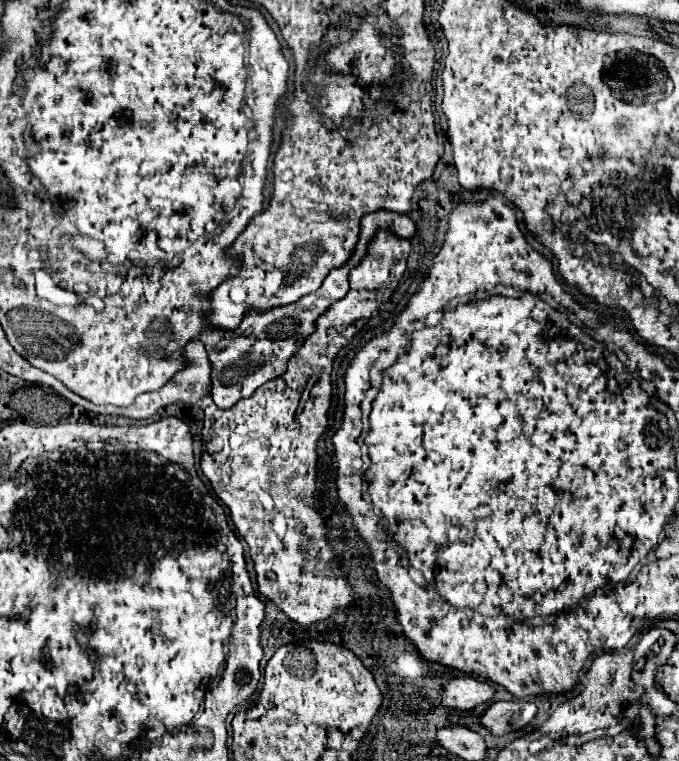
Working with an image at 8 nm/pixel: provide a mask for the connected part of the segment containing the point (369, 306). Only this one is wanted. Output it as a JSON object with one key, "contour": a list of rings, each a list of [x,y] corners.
{"contour":[[[377,236],[369,256],[357,268],[353,268],[349,276],[349,294],[333,304],[333,308],[321,316],[321,320],[317,320],[317,332],[305,340],[301,352],[289,360],[285,376],[263,384],[251,398],[237,402],[233,408],[221,410],[221,416],[213,420],[213,436],[209,436],[209,440],[201,440],[201,470],[211,482],[215,494],[229,508],[239,536],[249,544],[249,554],[257,574],[257,590],[277,608],[281,608],[289,620],[301,626],[323,622],[331,618],[339,608],[351,608],[357,602],[355,592],[343,576],[339,564],[329,564],[337,554],[329,546],[329,528],[325,528],[325,520],[313,502],[317,482],[315,450],[317,440],[327,430],[327,414],[333,398],[333,360],[337,358],[337,352],[363,330],[373,312],[397,290],[399,280],[407,270],[407,256],[411,250],[413,246],[409,240],[397,240],[397,236]]]}

